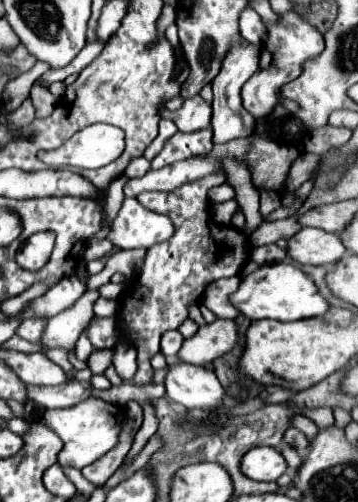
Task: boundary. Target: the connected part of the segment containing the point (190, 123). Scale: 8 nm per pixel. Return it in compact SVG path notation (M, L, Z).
M201 96L189 98L175 112L169 112L169 120L175 122L179 132L199 132L211 128L211 106L201 100Z

